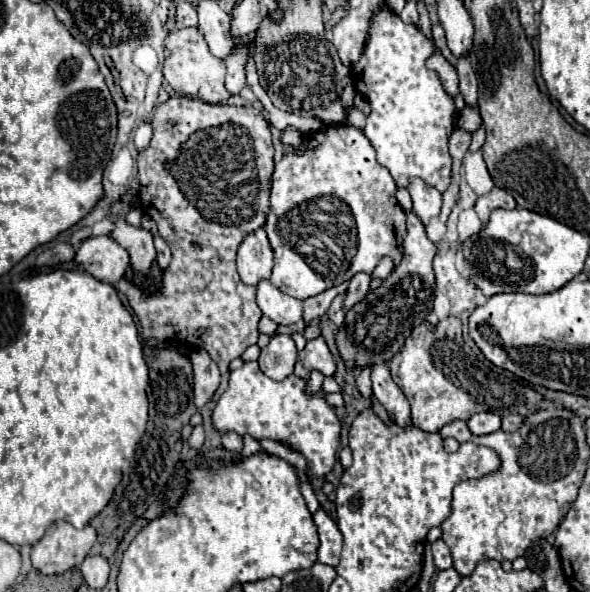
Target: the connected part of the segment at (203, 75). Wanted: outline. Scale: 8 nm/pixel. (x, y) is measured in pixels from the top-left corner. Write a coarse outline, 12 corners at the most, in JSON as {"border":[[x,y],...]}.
{"border":[[197,28],[167,36],[165,80],[183,96],[223,104],[223,60]]}

